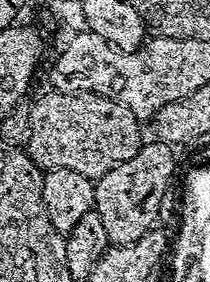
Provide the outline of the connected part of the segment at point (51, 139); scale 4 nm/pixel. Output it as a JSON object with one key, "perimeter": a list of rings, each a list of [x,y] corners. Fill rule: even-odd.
{"perimeter":[[[48,89],[28,111],[28,144],[30,161],[44,171],[74,169],[82,177],[100,179],[111,167],[129,159],[142,145],[141,120],[124,103],[85,91]]]}

